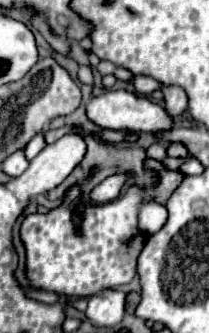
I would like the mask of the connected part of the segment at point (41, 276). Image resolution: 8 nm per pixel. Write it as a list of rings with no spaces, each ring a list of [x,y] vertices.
[[[144,159],[144,169],[150,171],[156,179],[154,187],[142,187],[142,185],[130,185],[120,197],[116,197],[110,203],[104,205],[92,205],[82,201],[82,189],[80,185],[72,185],[60,207],[50,209],[48,213],[32,213],[26,215],[20,225],[20,239],[26,249],[26,277],[32,287],[54,291],[58,295],[66,297],[90,297],[92,293],[98,293],[100,289],[116,289],[120,285],[130,283],[136,277],[136,261],[140,255],[140,249],[144,249],[146,235],[138,227],[138,213],[142,205],[146,203],[160,203],[166,205],[168,197],[180,187],[180,181],[184,179],[184,173],[172,171],[162,165],[162,161]]]

